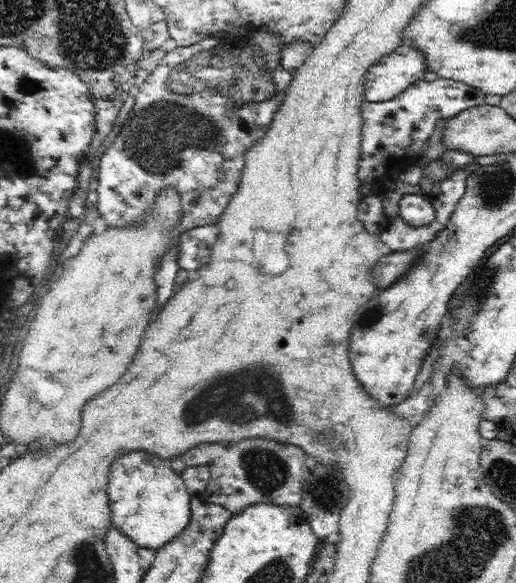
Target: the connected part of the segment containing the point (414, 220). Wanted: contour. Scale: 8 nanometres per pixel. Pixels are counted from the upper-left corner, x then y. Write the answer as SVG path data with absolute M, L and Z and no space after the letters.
M405 194L399 206L399 218L405 227L428 227L435 217L433 204L426 194Z

